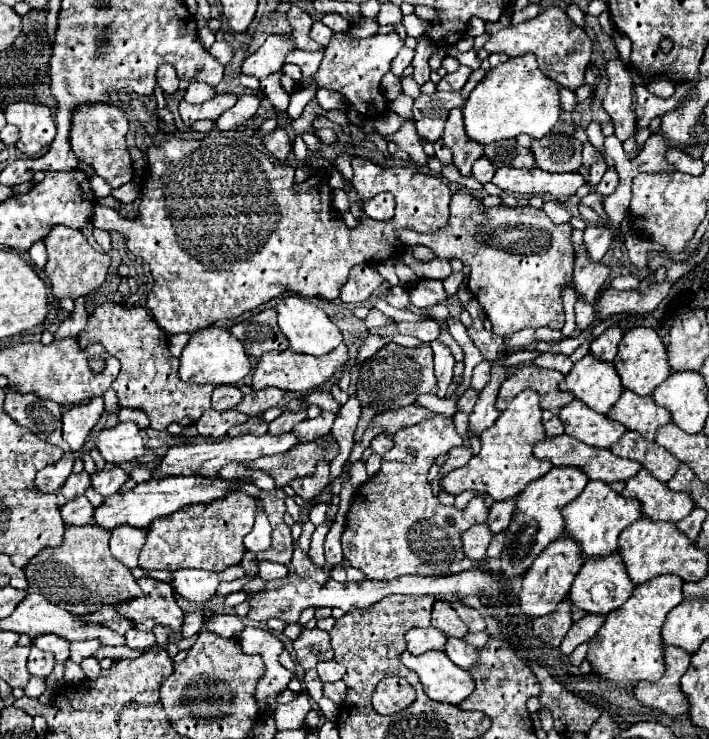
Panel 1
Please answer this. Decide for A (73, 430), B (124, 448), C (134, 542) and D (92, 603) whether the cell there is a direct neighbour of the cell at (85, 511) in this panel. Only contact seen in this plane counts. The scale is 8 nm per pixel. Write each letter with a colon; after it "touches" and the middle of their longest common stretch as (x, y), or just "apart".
A: apart
B: apart
C: apart
D: touches (79, 525)

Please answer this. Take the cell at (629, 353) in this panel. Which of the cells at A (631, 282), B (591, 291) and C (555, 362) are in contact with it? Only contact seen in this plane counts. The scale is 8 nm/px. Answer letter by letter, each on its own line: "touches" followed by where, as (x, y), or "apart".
A: apart
B: apart
C: apart

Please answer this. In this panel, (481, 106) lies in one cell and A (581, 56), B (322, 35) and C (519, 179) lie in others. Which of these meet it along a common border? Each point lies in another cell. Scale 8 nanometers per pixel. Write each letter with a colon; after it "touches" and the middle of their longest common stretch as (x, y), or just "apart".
A: touches (537, 66)
B: apart
C: apart

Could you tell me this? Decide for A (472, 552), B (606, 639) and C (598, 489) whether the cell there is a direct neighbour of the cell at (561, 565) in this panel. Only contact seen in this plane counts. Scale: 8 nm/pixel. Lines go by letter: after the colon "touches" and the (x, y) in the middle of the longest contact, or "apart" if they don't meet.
A: apart
B: apart
C: touches (576, 543)

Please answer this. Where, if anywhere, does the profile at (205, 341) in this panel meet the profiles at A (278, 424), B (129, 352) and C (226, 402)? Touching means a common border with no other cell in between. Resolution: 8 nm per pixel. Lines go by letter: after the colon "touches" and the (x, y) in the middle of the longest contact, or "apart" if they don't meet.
A: apart
B: touches (189, 381)
C: touches (225, 384)

